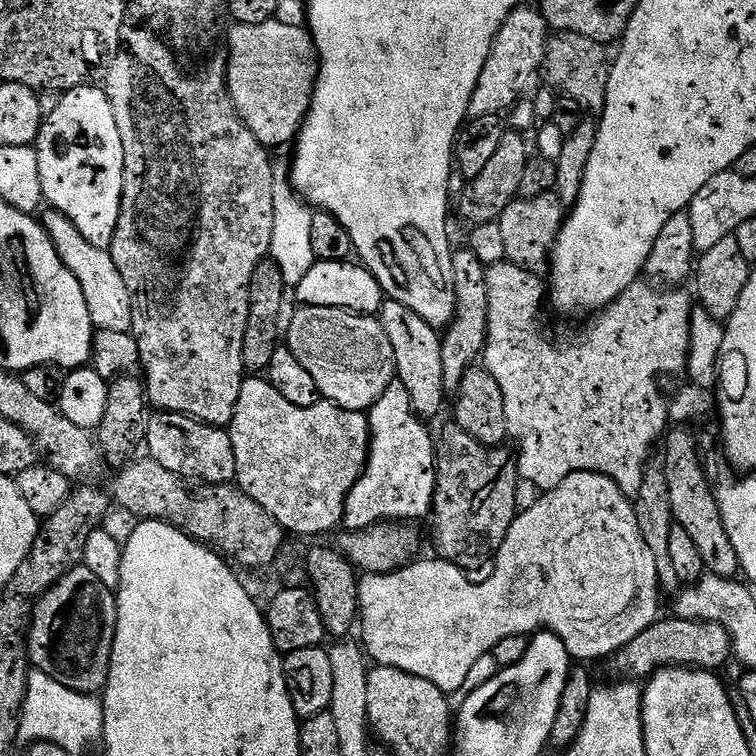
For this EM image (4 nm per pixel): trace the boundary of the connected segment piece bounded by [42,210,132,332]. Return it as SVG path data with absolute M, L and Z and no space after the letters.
M48 210L42 216L42 223L54 250L62 258L62 262L78 278L78 286L82 286L82 294L86 294L86 306L90 306L90 318L93 329L132 330L132 299L130 290L126 290L126 282L122 282L122 274L118 274L118 266L114 266L111 251L106 248L95 248L80 233L78 226L63 213Z

